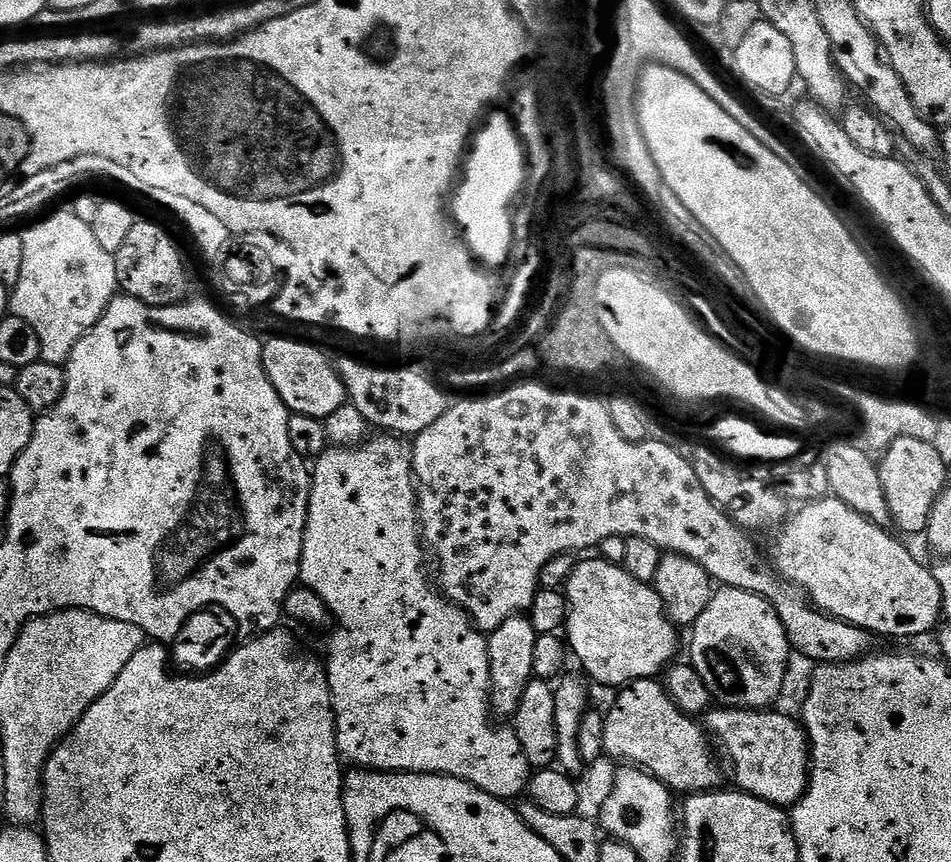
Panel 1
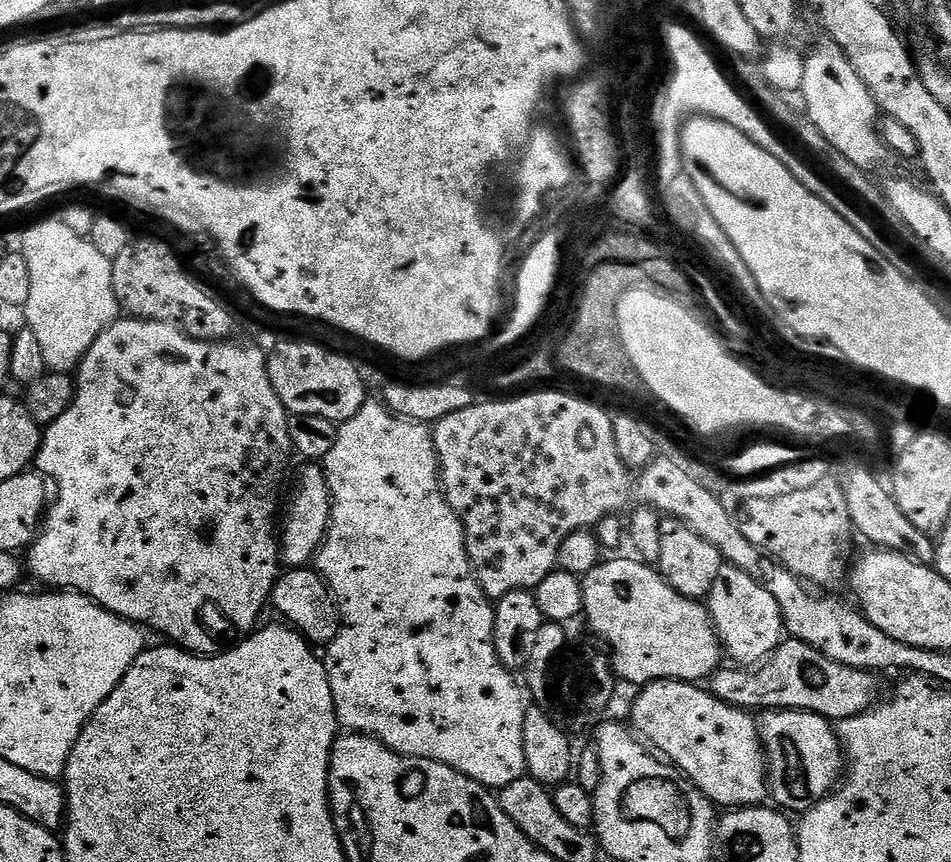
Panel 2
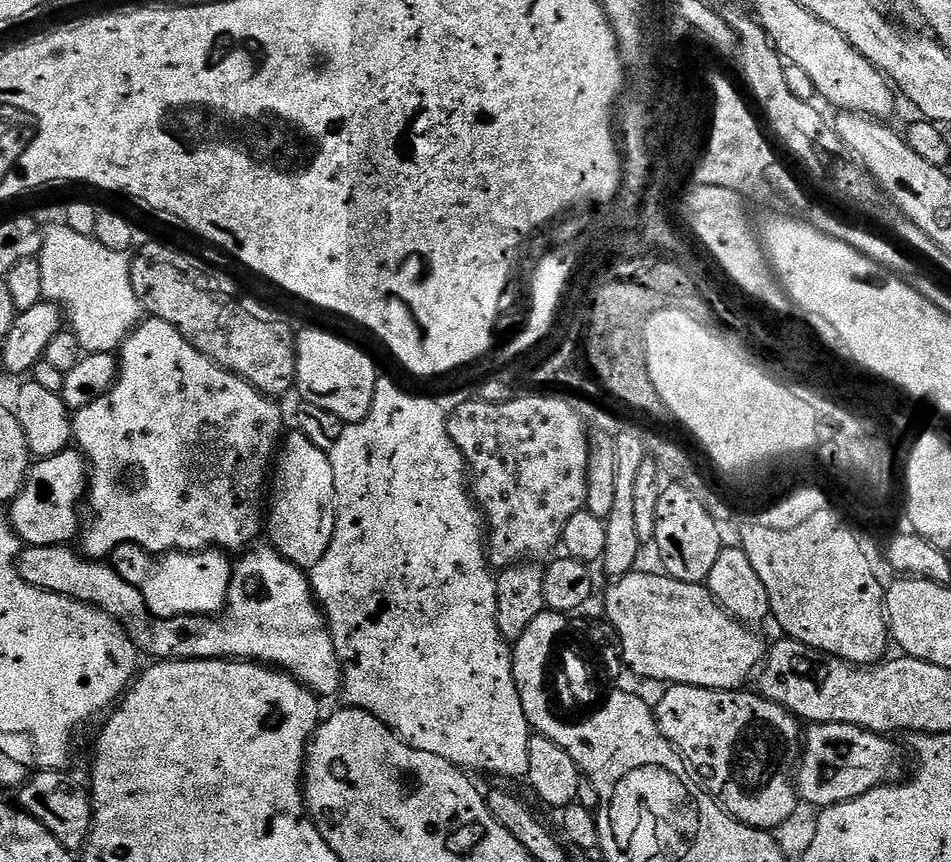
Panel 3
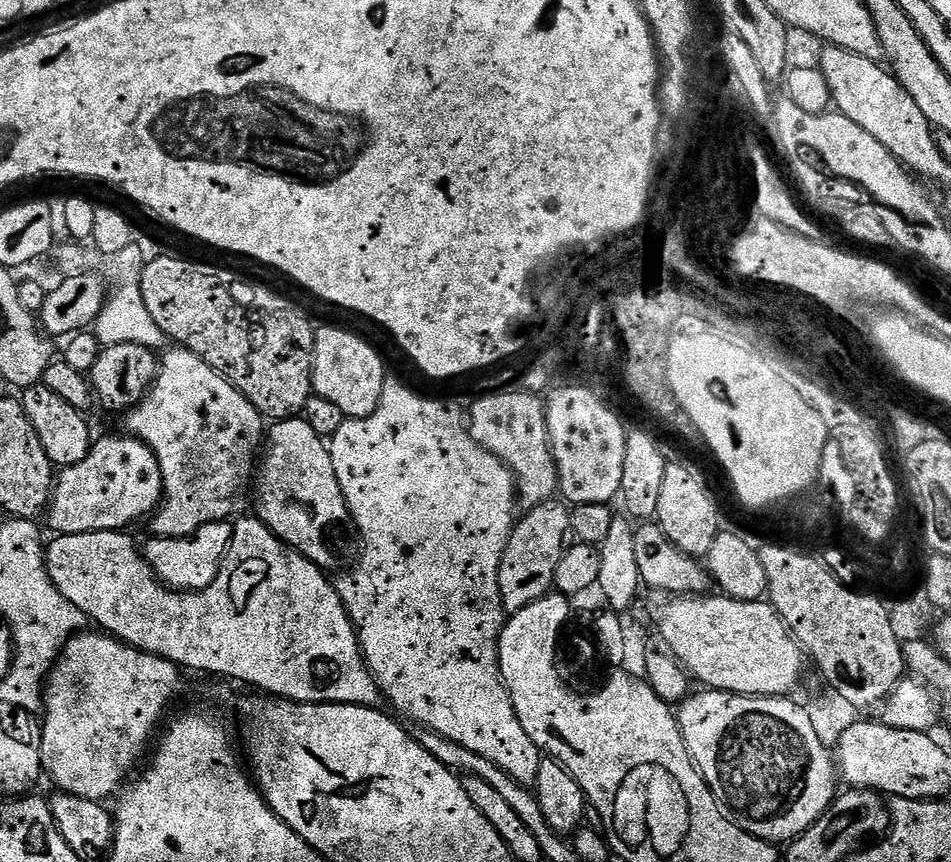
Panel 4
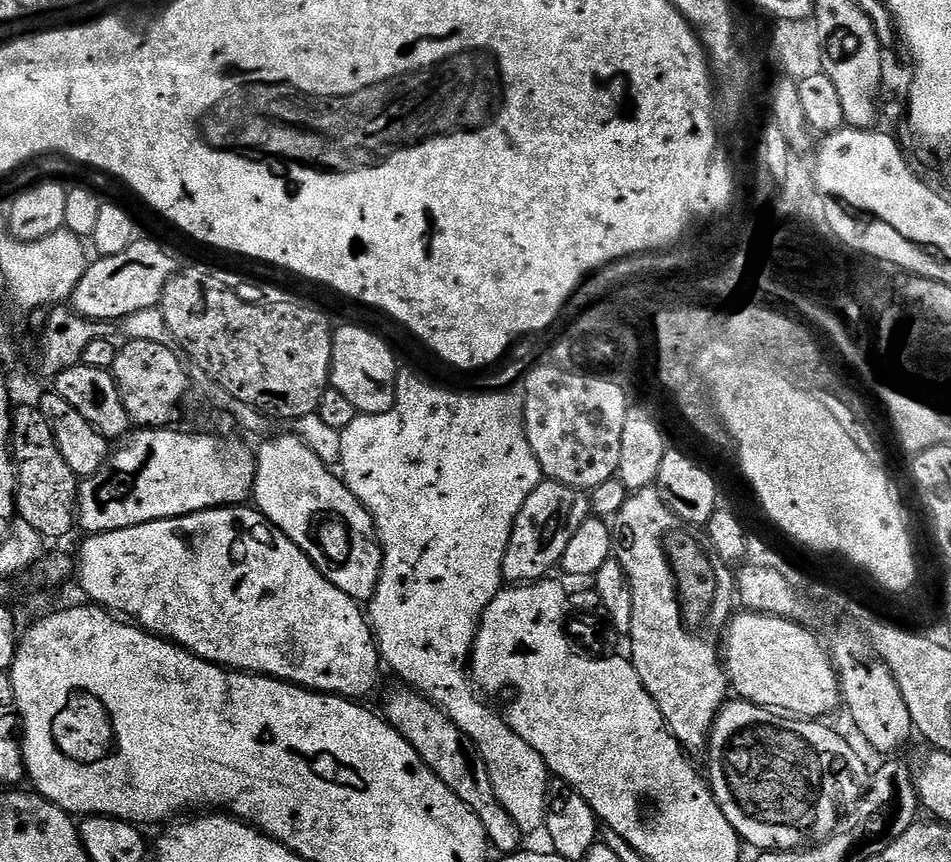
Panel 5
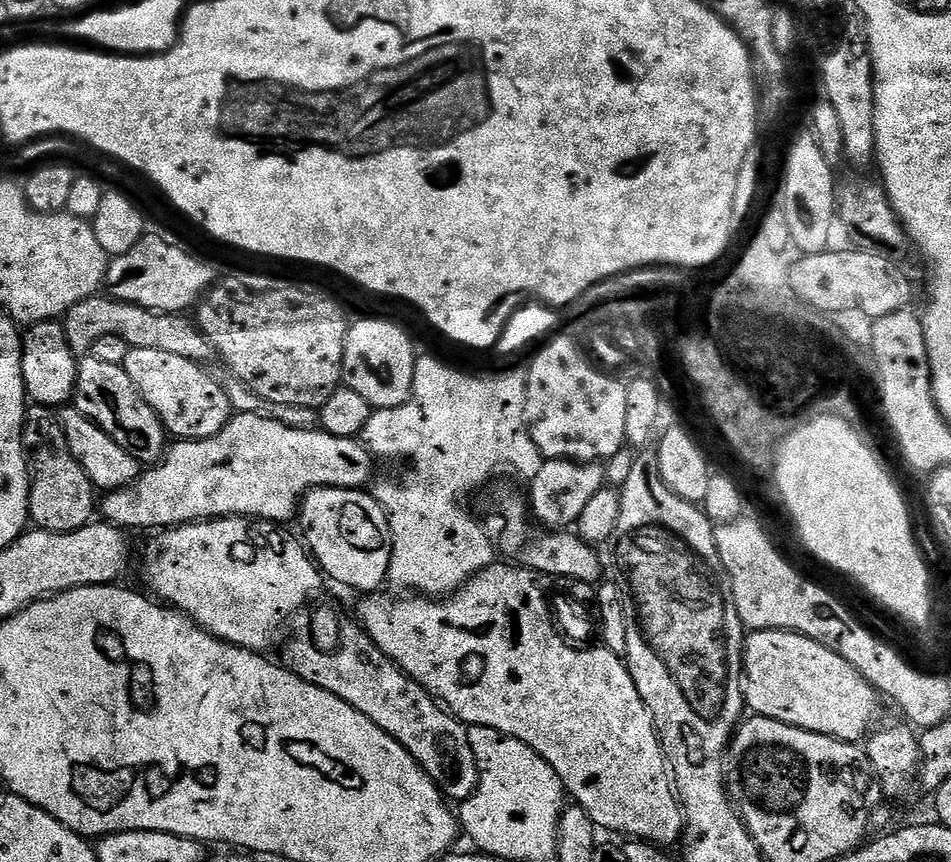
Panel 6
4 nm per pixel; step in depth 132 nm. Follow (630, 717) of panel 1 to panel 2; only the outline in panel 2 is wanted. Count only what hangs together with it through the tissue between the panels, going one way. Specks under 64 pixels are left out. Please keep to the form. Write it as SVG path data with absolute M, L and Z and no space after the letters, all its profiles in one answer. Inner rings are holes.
M656 680L653 684L643 685L637 692L640 693L632 704L631 727L667 763L683 772L684 777L713 805L724 810L755 808L769 799L768 762L764 755L764 743L760 740L757 717L751 711L726 706L707 687L683 680Z

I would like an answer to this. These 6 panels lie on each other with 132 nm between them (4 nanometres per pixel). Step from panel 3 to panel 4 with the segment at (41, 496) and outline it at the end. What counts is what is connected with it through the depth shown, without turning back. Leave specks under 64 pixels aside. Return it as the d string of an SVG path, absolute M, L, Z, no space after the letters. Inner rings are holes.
M104 436L78 462L55 477L52 503L46 521L53 533L69 536L87 532L118 532L135 520L151 517L164 499L164 483L158 458L150 446L134 436Z

